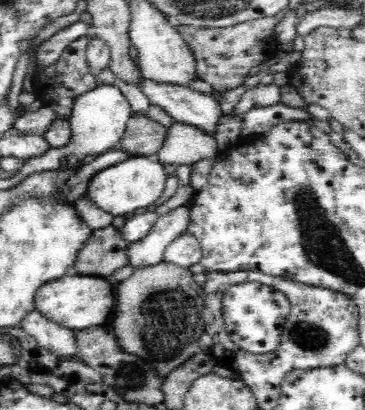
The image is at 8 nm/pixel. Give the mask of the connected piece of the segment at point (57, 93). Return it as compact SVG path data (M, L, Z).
M92 33L79 36L63 50L60 58L54 64L42 66L38 72L33 74L32 82L35 98L40 100L43 106L52 108L60 118L69 118L74 107L75 98L100 84L98 78L90 73L90 67L86 63L85 50L91 38Z

